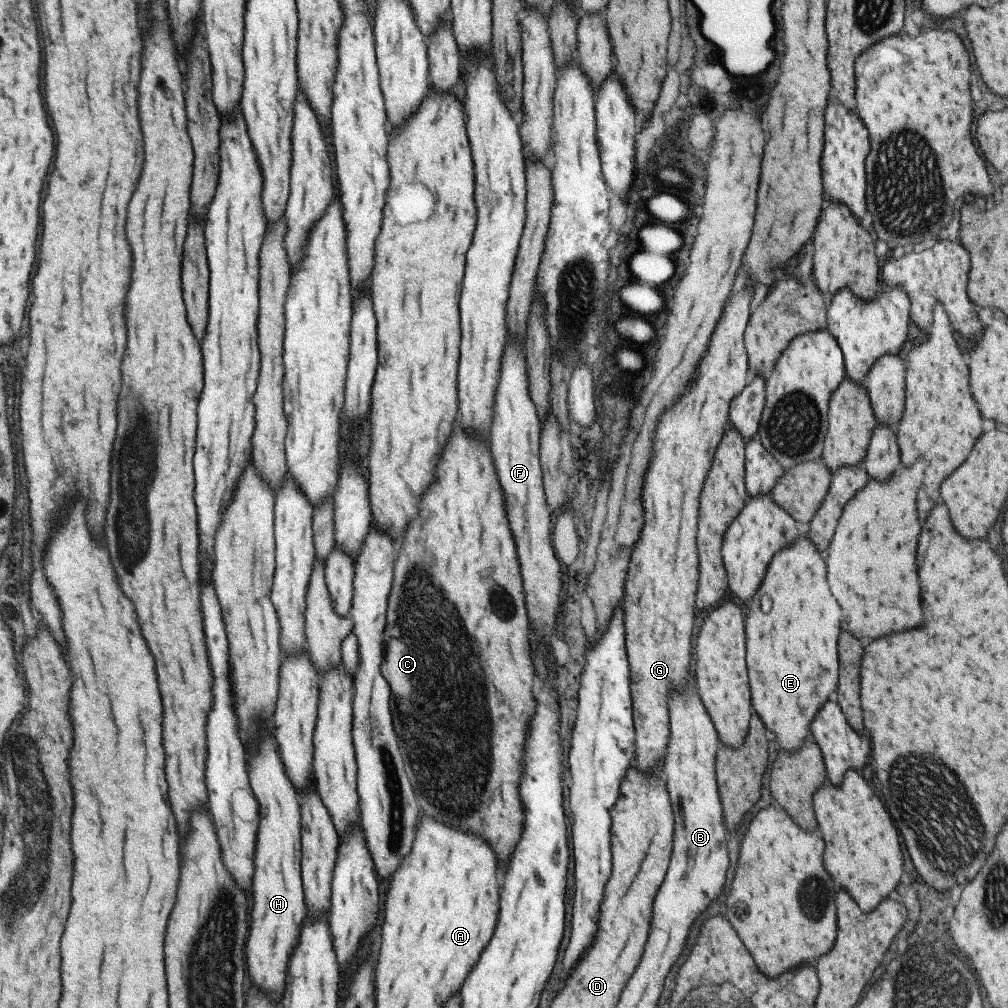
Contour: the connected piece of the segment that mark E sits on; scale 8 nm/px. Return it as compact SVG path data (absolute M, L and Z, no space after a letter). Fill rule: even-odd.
M797 540L793 546L788 545L777 552L773 556L769 568L767 568L767 574L765 574L765 578L761 582L761 588L755 592L753 600L749 602L747 614L745 614L745 660L747 660L747 676L749 676L749 690L751 690L751 706L753 706L755 714L764 724L764 727L775 734L777 744L781 746L780 751L796 753L800 750L804 740L809 738L810 724L815 712L819 711L819 708L823 706L823 702L827 700L827 696L837 686L837 650L835 650L835 646L837 646L837 636L839 636L839 630L841 630L839 622L841 622L841 612L839 612L839 606L835 604L831 592L829 592L829 586L827 586L827 580L825 580L825 564L823 564L821 556L815 552L815 548L807 540ZM763 598L769 600L769 604L771 604L771 608L767 612L761 610L761 600Z

